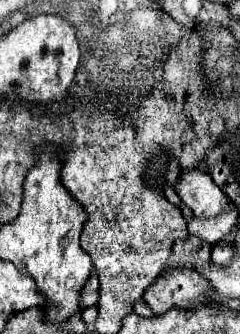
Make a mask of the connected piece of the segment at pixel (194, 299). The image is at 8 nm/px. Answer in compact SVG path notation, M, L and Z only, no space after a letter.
M167 270L147 290L143 300L155 314L169 308L197 308L213 302L213 288L195 270Z

